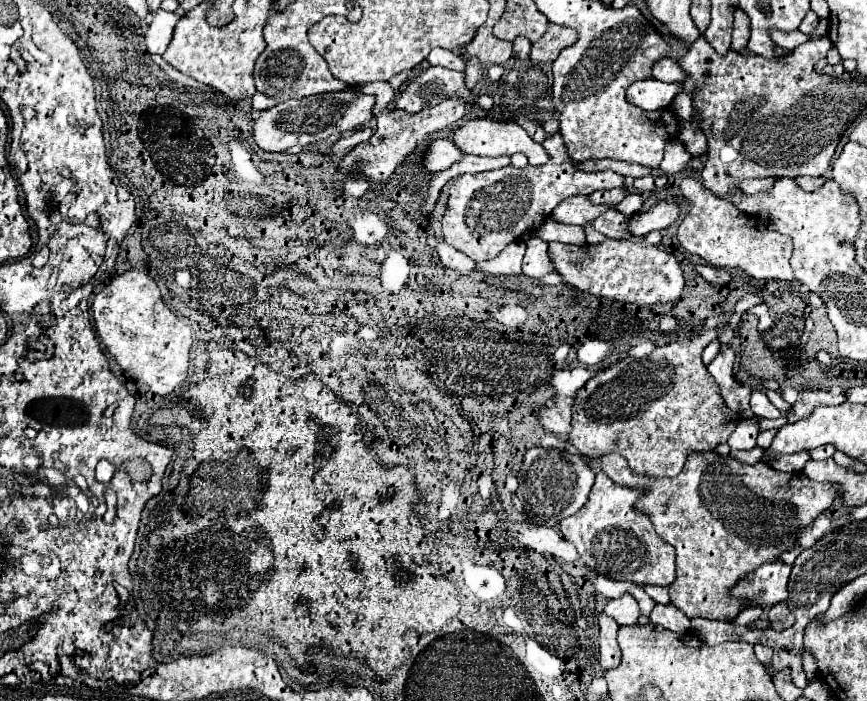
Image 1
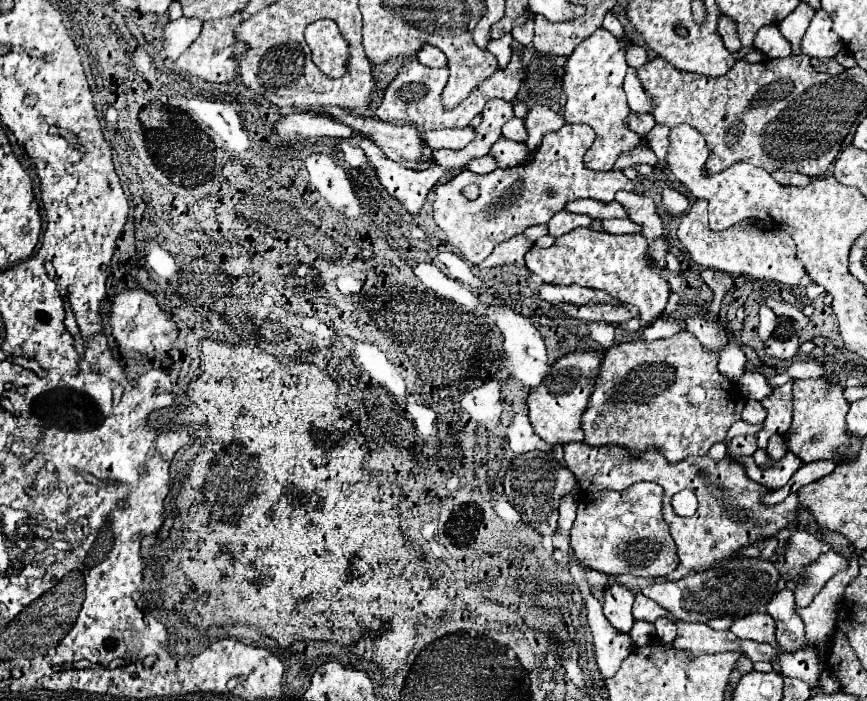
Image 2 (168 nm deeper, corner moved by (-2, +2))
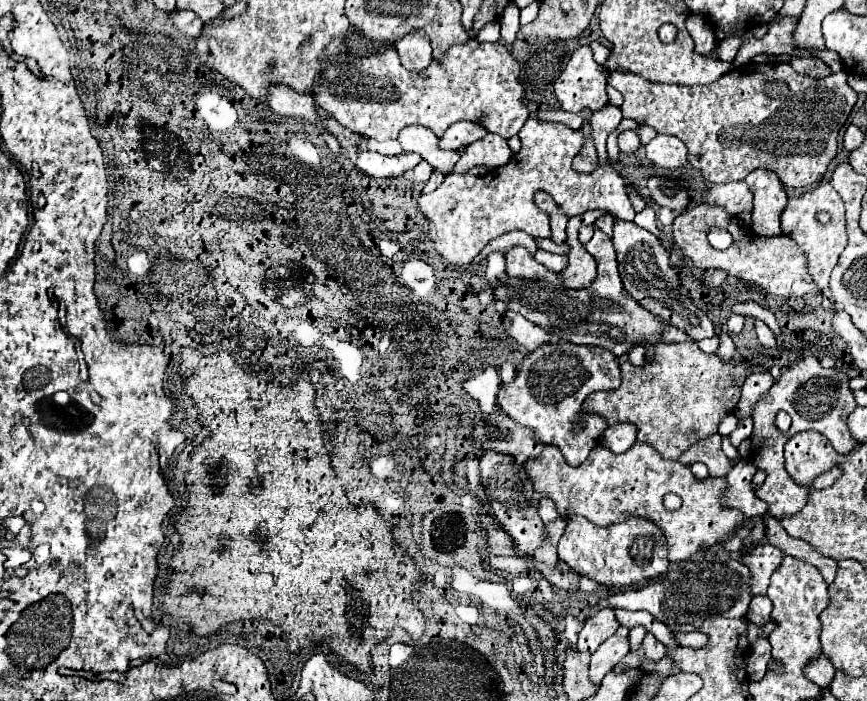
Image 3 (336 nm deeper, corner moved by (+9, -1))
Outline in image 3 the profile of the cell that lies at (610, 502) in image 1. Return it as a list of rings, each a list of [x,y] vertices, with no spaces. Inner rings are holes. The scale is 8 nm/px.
[[[581,515],[567,519],[567,529],[559,541],[559,559],[565,561],[573,571],[595,579],[601,585],[627,587],[643,579],[655,579],[667,573],[667,543],[663,531],[647,519],[631,519],[601,529]]]

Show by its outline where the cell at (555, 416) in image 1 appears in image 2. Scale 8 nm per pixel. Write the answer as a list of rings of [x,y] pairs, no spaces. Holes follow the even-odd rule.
[[[572,352],[560,358],[550,374],[542,380],[542,384],[530,394],[528,410],[530,424],[534,432],[548,444],[566,444],[566,442],[582,442],[584,434],[580,428],[580,416],[588,404],[588,398],[594,390],[594,380],[598,374],[602,354],[596,352]]]

